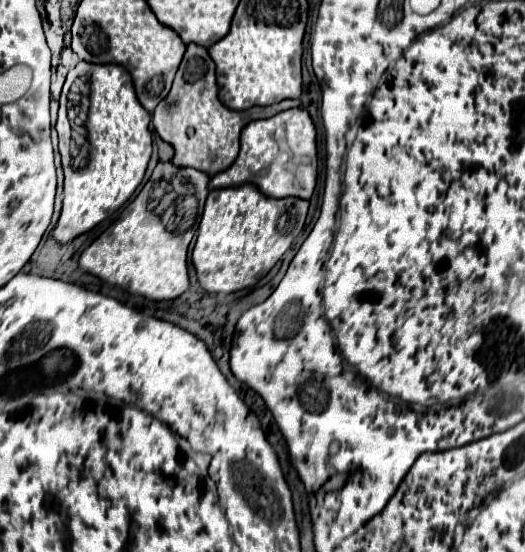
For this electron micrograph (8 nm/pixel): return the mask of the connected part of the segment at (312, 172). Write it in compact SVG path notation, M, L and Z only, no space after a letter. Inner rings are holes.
M288 109L270 119L252 121L242 129L238 159L232 163L232 167L210 179L210 189L252 183L268 197L310 199L316 187L316 169L316 127L306 109Z

